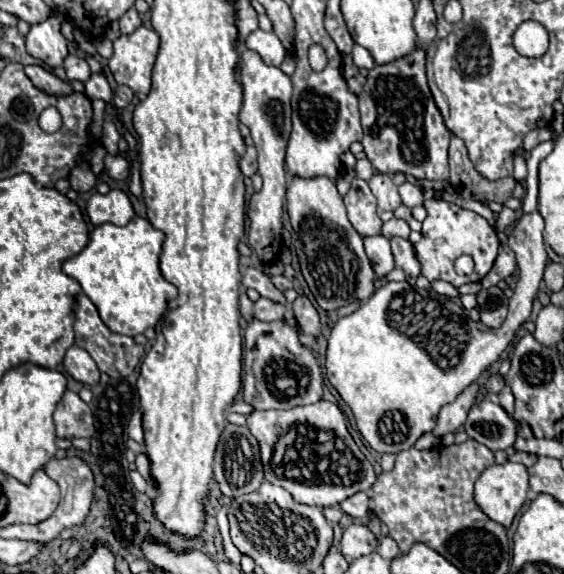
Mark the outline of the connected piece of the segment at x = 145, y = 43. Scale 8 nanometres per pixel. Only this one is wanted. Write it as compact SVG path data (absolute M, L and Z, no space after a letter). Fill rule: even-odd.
M138 27L130 35L114 41L114 55L108 67L116 83L128 85L134 93L150 91L150 75L158 53L158 33L148 27Z

